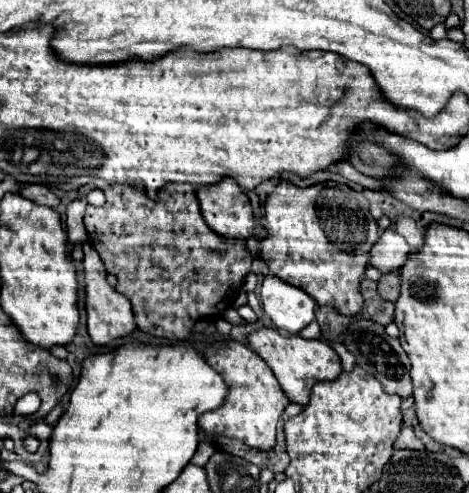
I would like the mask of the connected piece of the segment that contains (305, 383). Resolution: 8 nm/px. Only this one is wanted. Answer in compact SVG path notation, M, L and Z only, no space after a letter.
M261 328L249 336L249 344L273 370L273 374L279 380L287 398L291 402L301 404L301 406L307 406L313 384L323 382L323 380L335 380L343 372L337 352L329 344L325 344L323 340L305 340L301 336L287 336L285 338L277 330Z

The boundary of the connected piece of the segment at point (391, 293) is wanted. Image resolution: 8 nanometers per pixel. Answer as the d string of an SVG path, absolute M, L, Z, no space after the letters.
M397 272L383 274L379 282L379 294L389 302L395 302L399 298L399 274Z

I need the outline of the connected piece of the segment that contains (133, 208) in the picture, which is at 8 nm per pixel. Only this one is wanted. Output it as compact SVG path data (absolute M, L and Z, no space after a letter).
M101 182L101 190L107 194L107 202L99 208L87 208L85 228L89 242L105 264L105 270L117 278L117 284L121 284L115 286L115 290L131 300L139 330L155 338L181 342L193 332L197 320L215 318L233 306L243 288L245 276L251 272L251 254L245 240L223 240L211 232L201 216L195 186L169 184L169 188L159 192L157 200L149 200L143 188L129 184L123 186Z

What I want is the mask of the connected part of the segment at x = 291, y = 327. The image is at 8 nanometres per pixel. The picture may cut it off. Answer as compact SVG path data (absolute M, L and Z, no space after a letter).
M267 276L263 280L261 304L271 322L287 334L299 334L305 326L309 326L317 308L315 300L307 292L275 276Z

